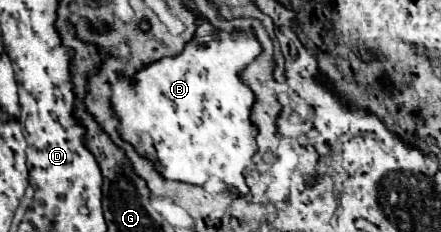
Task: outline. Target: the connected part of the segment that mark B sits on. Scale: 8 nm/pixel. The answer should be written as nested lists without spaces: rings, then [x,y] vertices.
[[[201,22],[193,42],[189,42],[181,56],[163,58],[139,74],[135,74],[135,84],[129,86],[123,78],[117,80],[113,88],[113,108],[121,120],[119,132],[129,140],[139,152],[141,134],[147,134],[153,142],[157,168],[169,180],[181,180],[189,184],[203,186],[209,176],[219,176],[227,186],[235,188],[239,194],[247,194],[249,188],[243,180],[243,168],[249,164],[255,154],[255,128],[249,122],[249,108],[253,102],[253,92],[241,84],[237,72],[241,72],[257,54],[261,52],[259,42],[251,34],[227,34],[213,32],[207,22]]]

